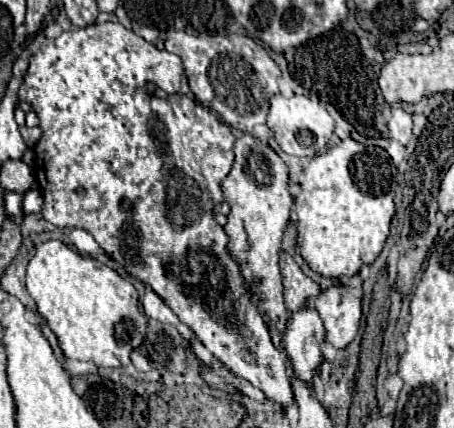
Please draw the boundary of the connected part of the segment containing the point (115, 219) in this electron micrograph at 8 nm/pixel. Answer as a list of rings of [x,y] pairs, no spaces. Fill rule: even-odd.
[[[111,21],[93,23],[83,29],[63,31],[57,39],[45,39],[39,45],[39,49],[33,53],[33,57],[29,61],[29,71],[27,71],[25,83],[19,89],[19,99],[31,105],[31,109],[39,117],[39,127],[43,131],[39,143],[33,149],[35,151],[33,171],[35,171],[35,179],[41,185],[43,199],[45,199],[41,215],[57,227],[79,227],[79,229],[89,231],[113,261],[123,265],[133,277],[139,277],[153,287],[153,291],[167,303],[167,307],[179,317],[179,321],[185,323],[191,331],[195,331],[197,339],[213,353],[215,359],[225,363],[225,367],[231,373],[235,373],[235,375],[243,377],[245,381],[249,381],[251,385],[259,387],[267,395],[267,399],[285,407],[289,401],[293,401],[291,381],[287,379],[287,373],[285,373],[287,363],[283,359],[283,353],[277,351],[271,343],[267,323],[263,321],[263,315],[261,315],[253,295],[249,293],[245,279],[241,277],[239,263],[235,261],[235,257],[229,251],[229,237],[227,237],[225,229],[213,219],[215,205],[223,201],[221,181],[227,177],[227,173],[231,171],[231,165],[233,165],[233,151],[231,149],[235,143],[235,135],[231,133],[229,125],[219,121],[217,115],[213,115],[211,111],[207,111],[205,107],[195,103],[193,99],[179,95],[179,93],[169,95],[167,99],[159,99],[159,97],[147,93],[147,87],[145,87],[145,83],[155,83],[161,89],[169,89],[169,91],[177,89],[181,73],[183,73],[183,63],[177,55],[167,53],[167,51],[159,51],[155,45],[147,43],[143,37],[135,35],[133,31],[123,27],[121,23],[111,23]]]

